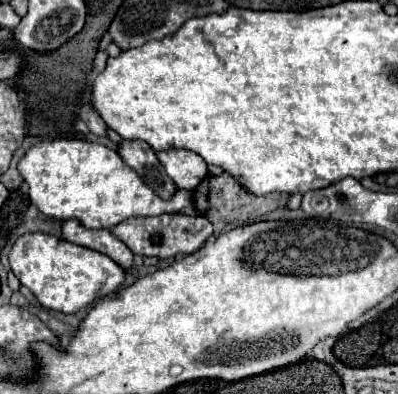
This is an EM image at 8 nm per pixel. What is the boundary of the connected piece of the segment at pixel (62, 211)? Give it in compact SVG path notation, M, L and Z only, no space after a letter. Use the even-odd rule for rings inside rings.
M59 137L37 143L19 161L19 173L29 185L31 203L37 205L43 215L79 219L89 229L113 229L129 217L177 213L191 205L191 191L183 189L169 201L157 197L113 149L93 141Z

